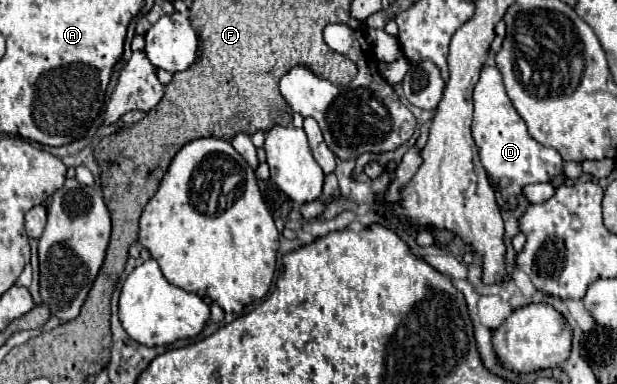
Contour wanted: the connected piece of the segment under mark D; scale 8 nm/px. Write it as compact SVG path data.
M483 67L479 83L473 91L473 101L473 139L479 149L481 163L491 181L499 185L503 197L507 199L507 205L515 207L515 197L521 193L521 185L551 181L551 177L561 173L563 159L555 149L541 145L529 135L525 121L513 109L513 103L505 93L503 79L497 67Z

